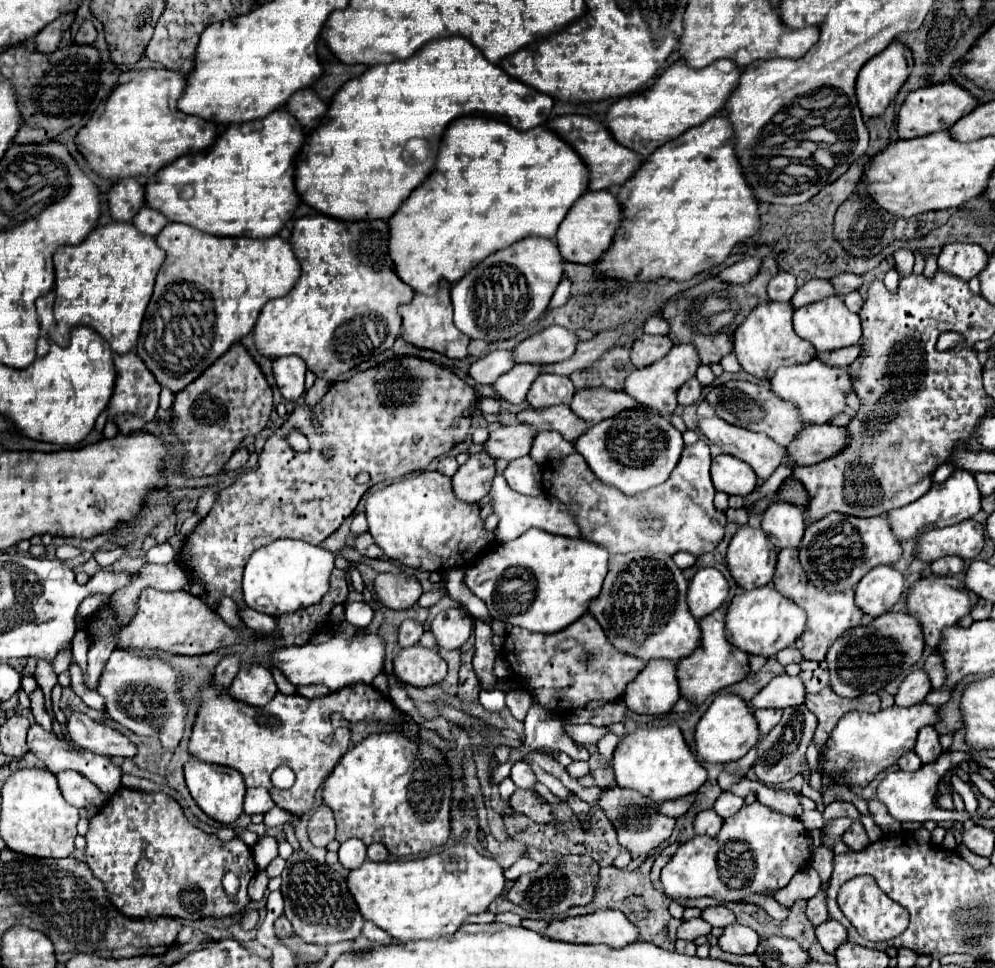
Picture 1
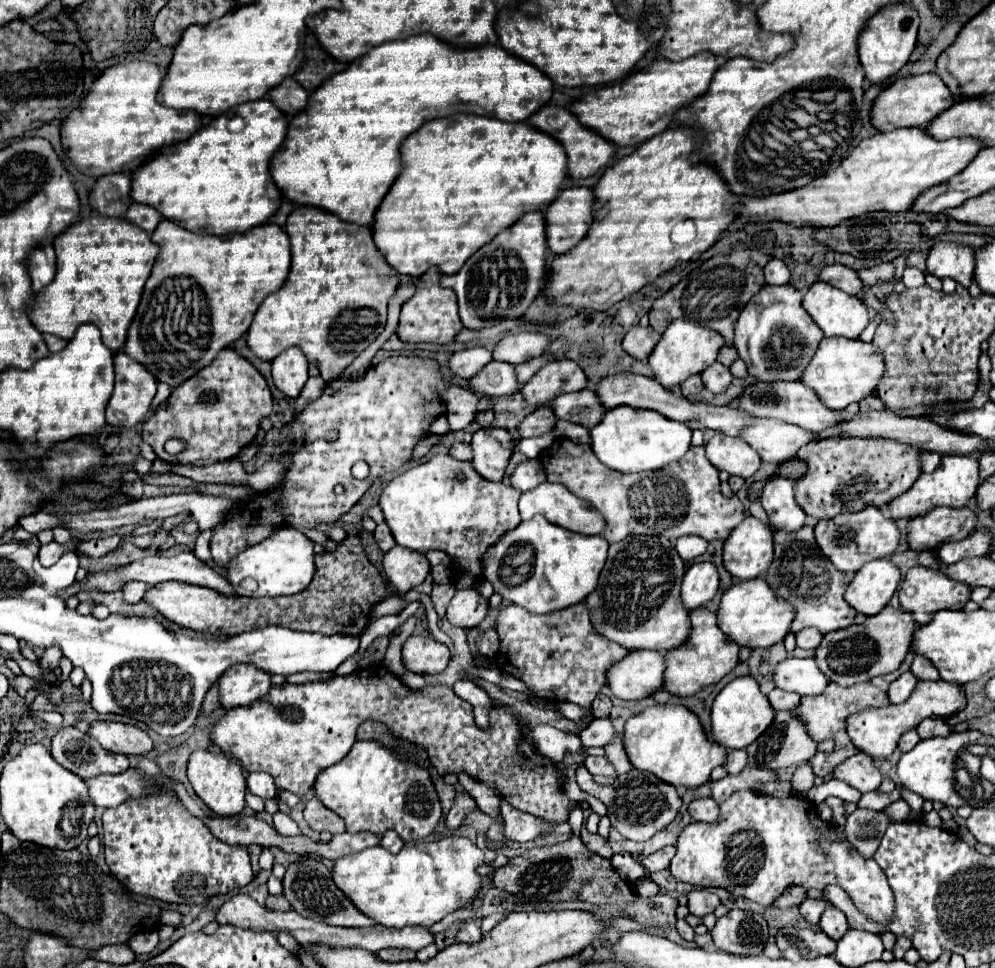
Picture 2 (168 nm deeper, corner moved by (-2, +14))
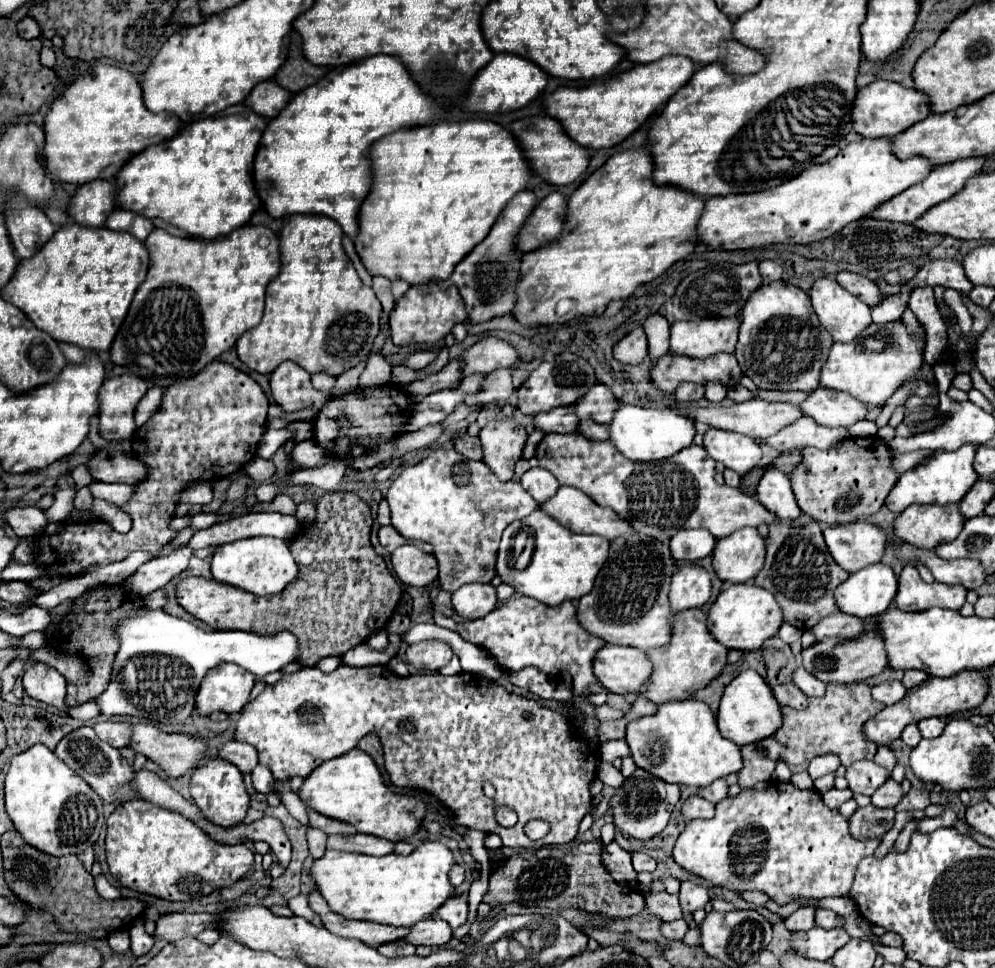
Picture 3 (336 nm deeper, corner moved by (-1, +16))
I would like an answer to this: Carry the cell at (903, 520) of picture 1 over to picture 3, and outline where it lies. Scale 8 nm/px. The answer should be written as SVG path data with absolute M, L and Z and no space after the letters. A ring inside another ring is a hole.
M963 444L961 448L957 448L953 452L933 452L931 458L927 458L927 462L919 464L919 468L901 474L899 482L887 496L885 506L891 512L901 514L911 504L955 504L955 502L959 502L979 478L977 472L973 470L975 450L977 450L977 446Z

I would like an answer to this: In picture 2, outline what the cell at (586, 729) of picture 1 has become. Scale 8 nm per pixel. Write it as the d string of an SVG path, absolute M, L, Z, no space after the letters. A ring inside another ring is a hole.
M538 724L532 732L532 740L534 740L536 748L554 762L562 762L562 756L566 750L572 752L572 758L576 764L584 764L584 760L586 760L584 746L582 746L578 734L574 734L574 732L562 732L548 724Z

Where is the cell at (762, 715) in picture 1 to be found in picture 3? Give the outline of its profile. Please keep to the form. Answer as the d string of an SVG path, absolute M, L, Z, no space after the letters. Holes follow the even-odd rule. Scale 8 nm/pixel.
M781 684L773 688L773 696L781 706L791 706L791 708L805 708L807 706L807 696L795 686L795 684Z

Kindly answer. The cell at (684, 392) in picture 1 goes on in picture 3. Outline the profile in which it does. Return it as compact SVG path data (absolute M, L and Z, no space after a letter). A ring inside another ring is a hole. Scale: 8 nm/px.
M683 382L683 384L679 384L679 388L675 390L675 398L677 398L679 402L691 402L691 400L699 400L699 398L703 398L703 392L705 392L703 384Z

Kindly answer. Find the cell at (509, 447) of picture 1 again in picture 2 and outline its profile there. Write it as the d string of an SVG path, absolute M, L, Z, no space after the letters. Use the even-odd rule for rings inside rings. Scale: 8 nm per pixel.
M542 406L542 408L536 408L532 414L528 414L528 418L520 424L518 432L524 438L540 436L540 434L550 432L556 426L556 422L558 422L558 418L556 418L554 410L550 406Z

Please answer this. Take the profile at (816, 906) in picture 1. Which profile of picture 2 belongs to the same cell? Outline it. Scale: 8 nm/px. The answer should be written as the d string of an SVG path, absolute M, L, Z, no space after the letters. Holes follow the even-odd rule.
M810 898L810 900L806 900L806 902L800 904L800 914L806 918L806 922L818 924L818 920L820 920L822 912L826 910L826 906L828 906L828 904L826 904L824 900L814 900L814 898Z

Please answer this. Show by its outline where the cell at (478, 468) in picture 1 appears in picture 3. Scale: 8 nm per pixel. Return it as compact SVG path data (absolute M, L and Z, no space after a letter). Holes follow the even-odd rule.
M491 420L481 428L479 440L483 446L483 462L501 482L511 480L513 466L521 458L521 448L527 440L525 428L513 420Z

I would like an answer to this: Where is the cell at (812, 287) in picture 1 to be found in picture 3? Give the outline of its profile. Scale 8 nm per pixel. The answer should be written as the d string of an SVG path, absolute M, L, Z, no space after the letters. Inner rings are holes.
M841 270L835 280L851 294L855 294L859 300L863 300L867 306L875 306L883 300L883 294L881 290L877 288L875 282L871 282L869 278L861 276L861 274L855 274L855 272L847 272L847 270Z

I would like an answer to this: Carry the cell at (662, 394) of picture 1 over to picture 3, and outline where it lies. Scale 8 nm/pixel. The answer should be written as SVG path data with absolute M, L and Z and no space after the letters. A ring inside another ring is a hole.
M737 318L675 322L671 326L669 350L673 356L705 360L717 352L733 352L737 344L737 332Z

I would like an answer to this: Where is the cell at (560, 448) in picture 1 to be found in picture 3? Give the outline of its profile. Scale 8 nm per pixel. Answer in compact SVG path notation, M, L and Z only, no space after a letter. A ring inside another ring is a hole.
M581 420L579 428L577 428L587 440L607 440L609 438L609 430L603 424L597 424L593 420Z

